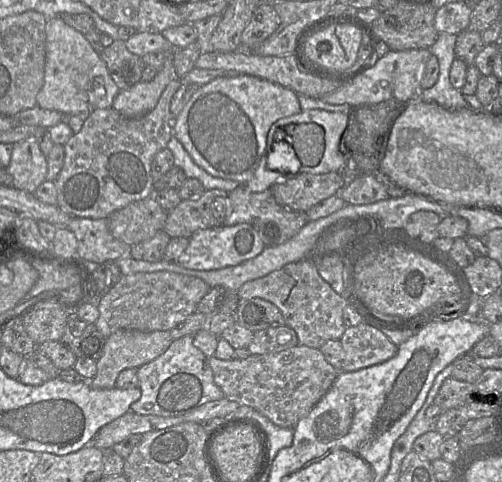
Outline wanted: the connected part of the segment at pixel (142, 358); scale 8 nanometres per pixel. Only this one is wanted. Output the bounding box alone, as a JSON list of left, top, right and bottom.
[88,330,172,389]

